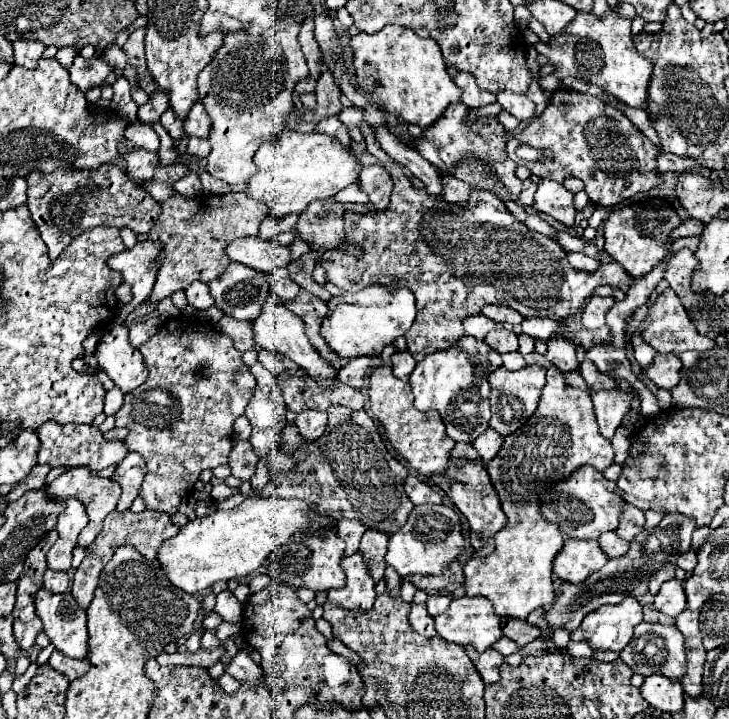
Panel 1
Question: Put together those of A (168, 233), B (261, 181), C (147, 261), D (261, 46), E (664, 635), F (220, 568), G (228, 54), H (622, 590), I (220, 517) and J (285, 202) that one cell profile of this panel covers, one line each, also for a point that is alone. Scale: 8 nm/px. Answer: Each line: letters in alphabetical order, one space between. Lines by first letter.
A
B J
C
D G
E
F I
H

